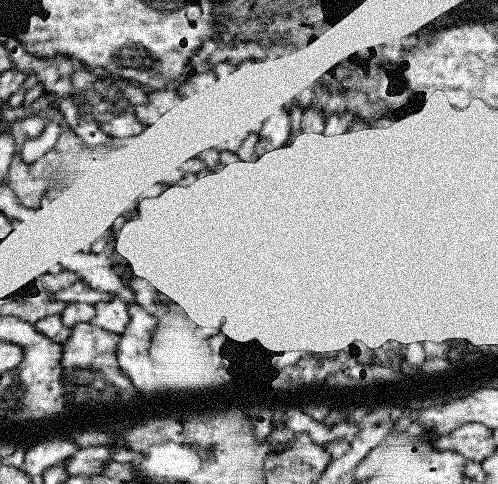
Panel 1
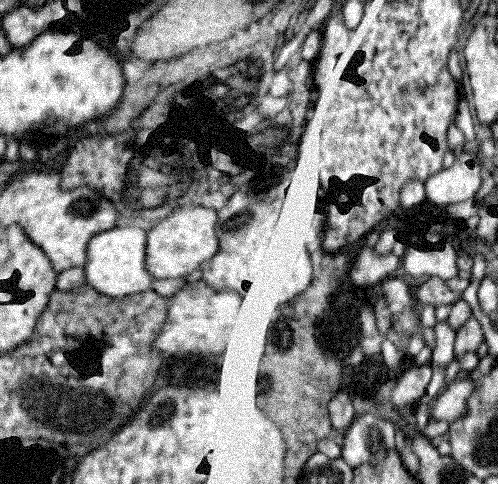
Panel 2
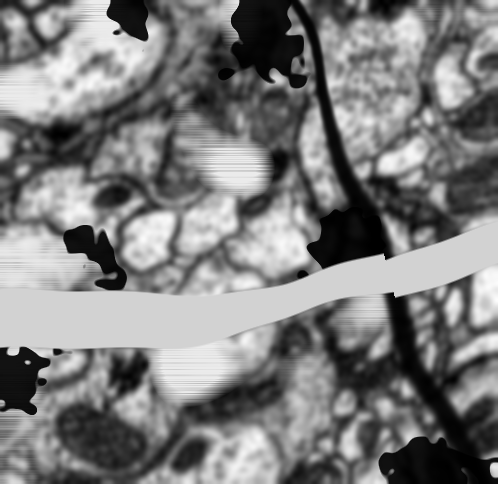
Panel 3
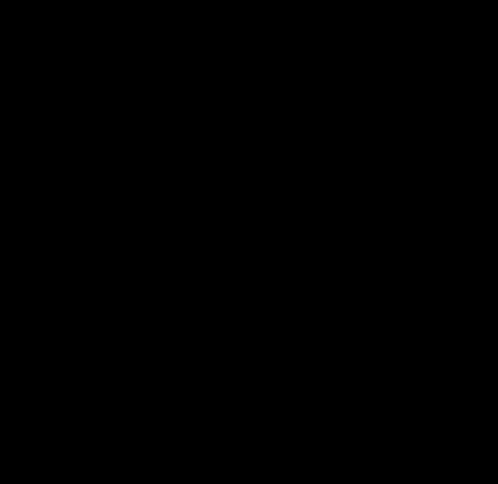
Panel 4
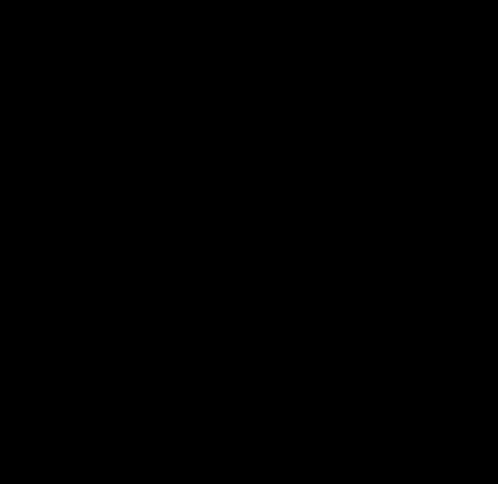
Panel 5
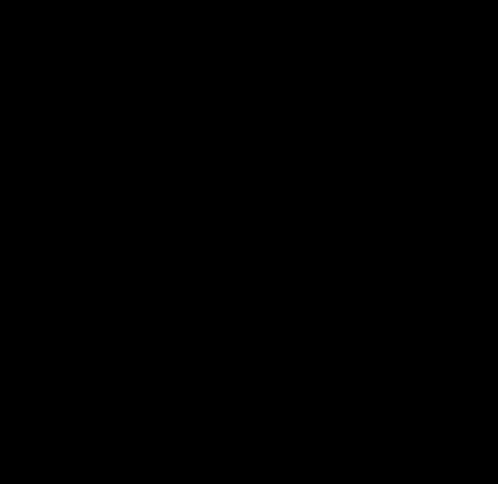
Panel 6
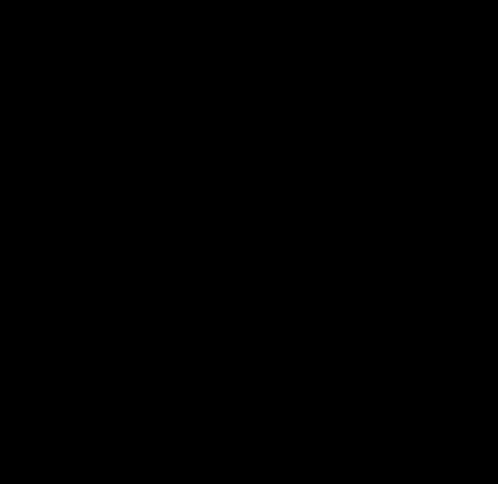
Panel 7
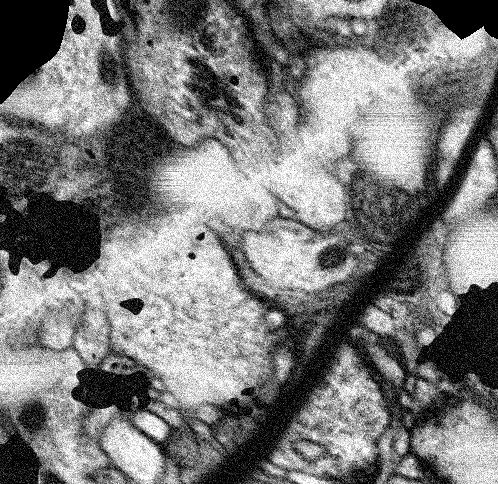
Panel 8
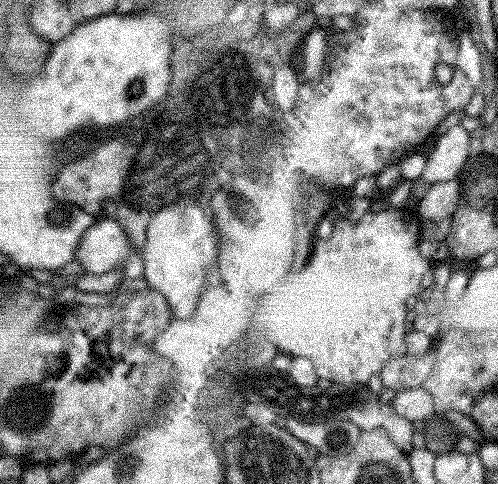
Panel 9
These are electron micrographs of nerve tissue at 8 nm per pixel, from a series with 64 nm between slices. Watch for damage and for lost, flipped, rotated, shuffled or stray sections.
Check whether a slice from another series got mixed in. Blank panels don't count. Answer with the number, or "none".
1

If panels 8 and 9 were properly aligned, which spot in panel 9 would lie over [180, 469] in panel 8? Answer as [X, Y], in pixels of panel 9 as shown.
[488, 253]

